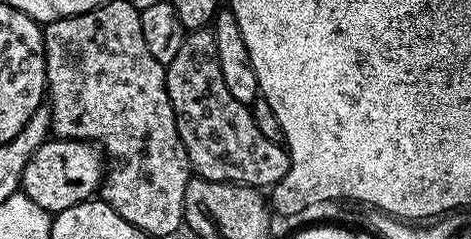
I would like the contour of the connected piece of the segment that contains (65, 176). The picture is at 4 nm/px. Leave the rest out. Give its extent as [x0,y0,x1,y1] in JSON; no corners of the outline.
[20,138,106,214]

